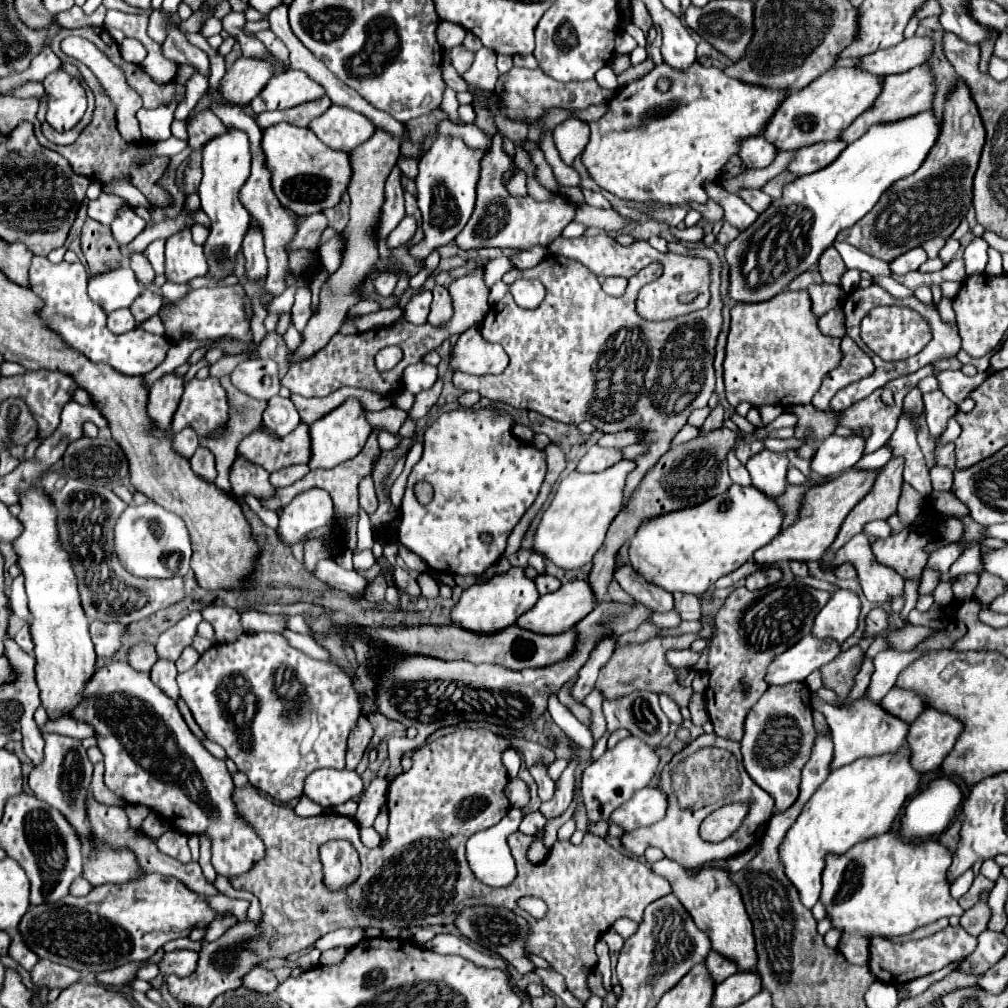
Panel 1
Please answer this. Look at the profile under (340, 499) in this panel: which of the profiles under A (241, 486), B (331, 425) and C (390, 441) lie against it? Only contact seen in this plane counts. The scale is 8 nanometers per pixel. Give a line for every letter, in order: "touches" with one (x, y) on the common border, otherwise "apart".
A: touches (269, 497)
B: touches (345, 460)
C: touches (378, 440)

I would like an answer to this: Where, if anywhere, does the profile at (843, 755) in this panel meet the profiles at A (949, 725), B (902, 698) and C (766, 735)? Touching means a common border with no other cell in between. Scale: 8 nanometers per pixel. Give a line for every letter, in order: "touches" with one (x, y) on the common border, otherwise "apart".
A: touches (907, 733)
B: touches (893, 714)
C: touches (810, 701)

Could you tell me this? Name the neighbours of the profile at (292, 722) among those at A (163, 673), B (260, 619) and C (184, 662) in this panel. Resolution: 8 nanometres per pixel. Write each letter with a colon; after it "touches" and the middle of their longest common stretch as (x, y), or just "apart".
A: touches (178, 685)
B: touches (262, 631)
C: touches (193, 666)

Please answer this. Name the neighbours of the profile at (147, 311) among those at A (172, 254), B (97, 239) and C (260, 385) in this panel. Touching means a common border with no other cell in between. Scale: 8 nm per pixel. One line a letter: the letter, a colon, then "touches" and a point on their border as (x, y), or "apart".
A: apart
B: apart
C: apart

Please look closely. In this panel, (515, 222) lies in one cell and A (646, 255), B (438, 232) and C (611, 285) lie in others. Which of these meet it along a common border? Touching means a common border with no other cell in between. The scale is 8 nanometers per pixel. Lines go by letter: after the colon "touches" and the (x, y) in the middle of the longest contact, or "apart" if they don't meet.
A: touches (553, 241)
B: touches (476, 196)
C: apart

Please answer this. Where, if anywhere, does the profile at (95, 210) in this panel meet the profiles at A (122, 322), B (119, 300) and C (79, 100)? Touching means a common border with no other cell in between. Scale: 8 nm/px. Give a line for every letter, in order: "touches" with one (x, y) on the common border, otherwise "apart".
A: apart
B: apart
C: apart

